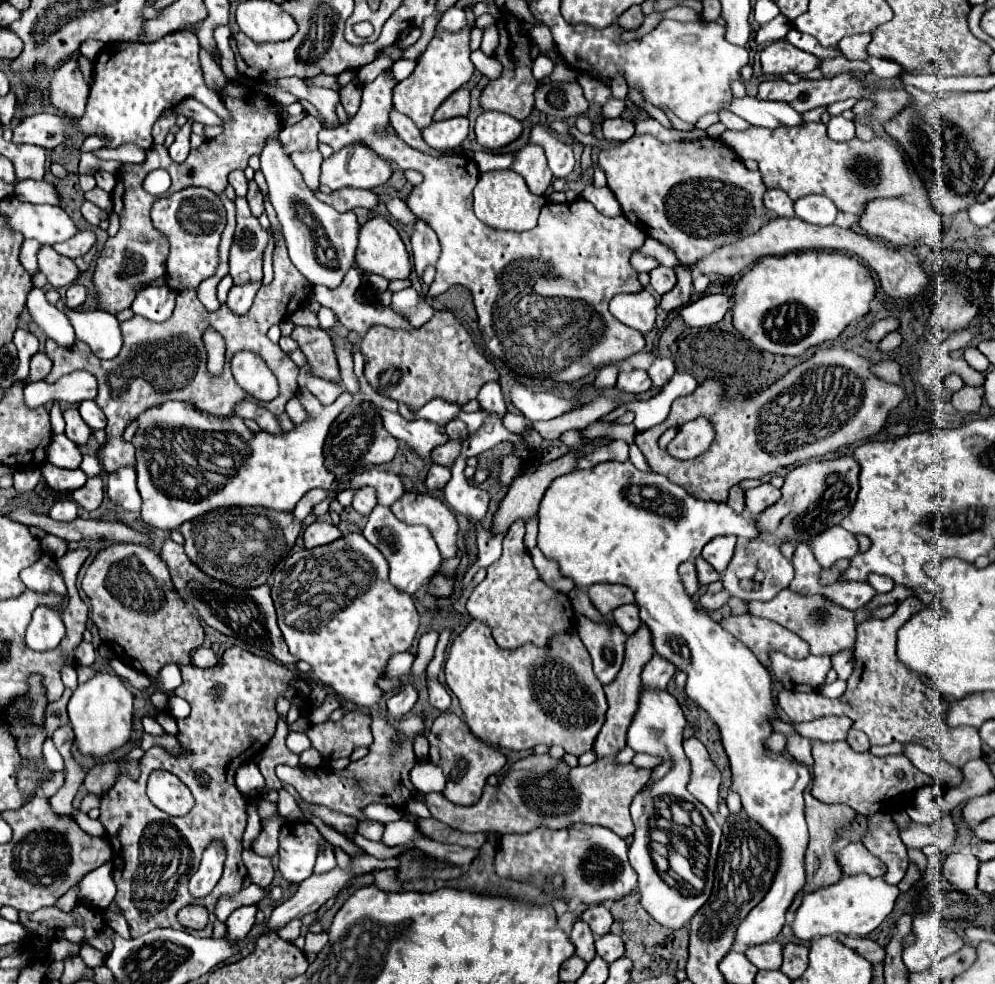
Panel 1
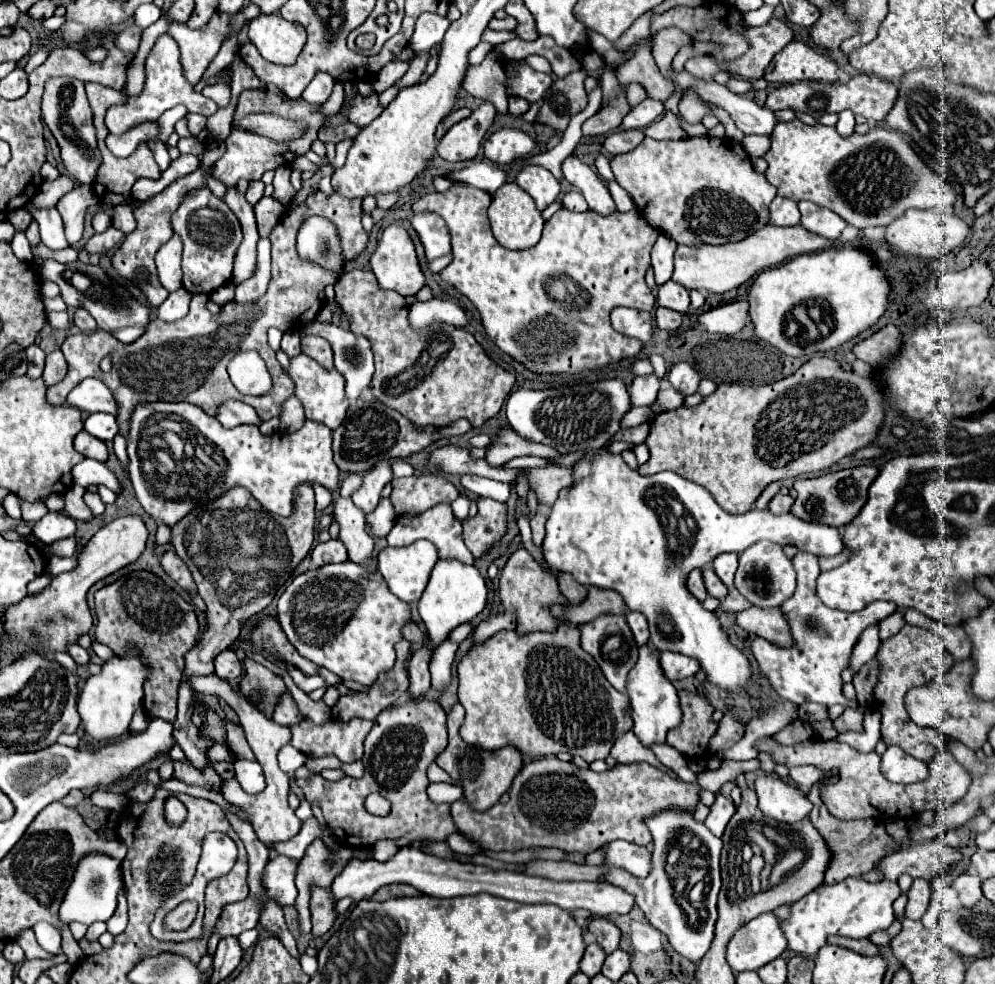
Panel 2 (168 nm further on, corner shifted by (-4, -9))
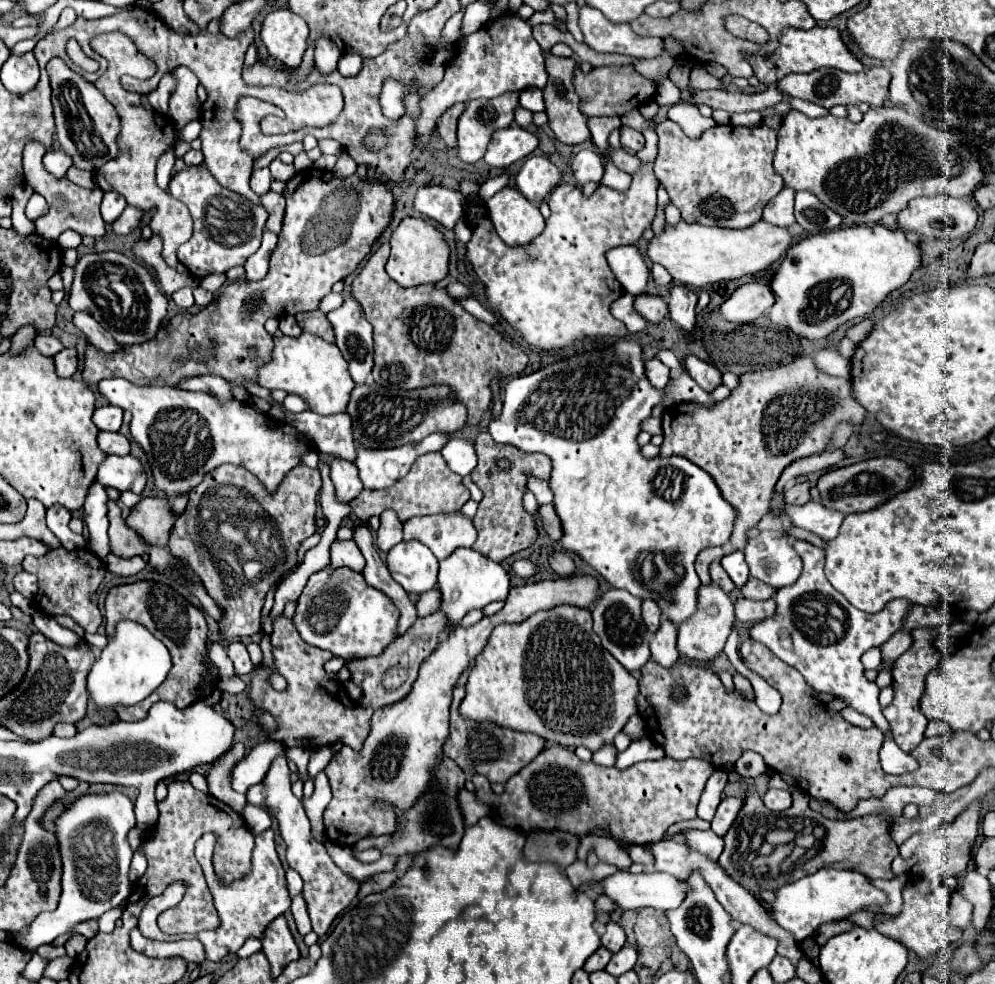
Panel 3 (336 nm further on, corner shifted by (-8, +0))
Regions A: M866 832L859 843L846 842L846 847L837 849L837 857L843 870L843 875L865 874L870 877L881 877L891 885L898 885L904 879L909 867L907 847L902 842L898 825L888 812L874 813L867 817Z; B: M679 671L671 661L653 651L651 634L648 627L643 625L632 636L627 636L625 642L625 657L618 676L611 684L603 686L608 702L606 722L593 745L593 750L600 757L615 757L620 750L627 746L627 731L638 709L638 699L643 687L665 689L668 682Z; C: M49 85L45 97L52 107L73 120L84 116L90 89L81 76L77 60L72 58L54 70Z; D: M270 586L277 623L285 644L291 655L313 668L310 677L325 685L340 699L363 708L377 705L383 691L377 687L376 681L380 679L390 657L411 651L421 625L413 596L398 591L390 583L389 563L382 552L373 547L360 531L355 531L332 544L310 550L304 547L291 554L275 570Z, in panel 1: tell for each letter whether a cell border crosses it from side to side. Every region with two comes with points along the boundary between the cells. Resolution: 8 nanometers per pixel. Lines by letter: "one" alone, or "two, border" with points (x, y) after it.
A: two, border (861, 842), (884, 863), (886, 866), (884, 875)
B: two, border (654, 651), (641, 670), (640, 680), (643, 685)
C: one
D: one

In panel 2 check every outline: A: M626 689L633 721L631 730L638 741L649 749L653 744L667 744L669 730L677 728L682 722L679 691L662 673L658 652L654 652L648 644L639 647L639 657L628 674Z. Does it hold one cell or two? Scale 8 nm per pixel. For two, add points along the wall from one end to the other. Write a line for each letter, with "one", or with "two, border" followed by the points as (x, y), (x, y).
A: one

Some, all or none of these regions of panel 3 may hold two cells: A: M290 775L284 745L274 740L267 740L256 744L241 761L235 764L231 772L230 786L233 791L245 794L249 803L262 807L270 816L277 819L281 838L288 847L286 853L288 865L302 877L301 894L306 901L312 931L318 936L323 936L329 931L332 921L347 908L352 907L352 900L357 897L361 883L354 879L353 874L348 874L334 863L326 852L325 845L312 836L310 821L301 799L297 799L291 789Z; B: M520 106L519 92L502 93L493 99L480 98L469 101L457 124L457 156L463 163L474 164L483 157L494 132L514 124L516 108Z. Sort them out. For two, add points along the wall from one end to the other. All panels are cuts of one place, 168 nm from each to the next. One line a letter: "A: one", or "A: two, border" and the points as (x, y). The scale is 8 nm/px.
A: two, border (284, 754), (280, 753), (271, 761), (265, 775), (253, 784), (246, 791), (246, 794)
B: one

